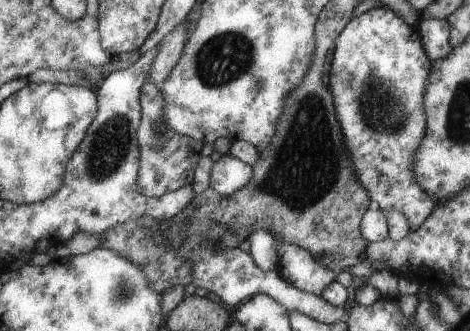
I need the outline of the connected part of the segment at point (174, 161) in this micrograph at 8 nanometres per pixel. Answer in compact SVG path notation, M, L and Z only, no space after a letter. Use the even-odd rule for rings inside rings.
M149 81L143 86L141 96L143 118L141 125L141 190L145 196L160 197L193 184L193 174L204 146L203 141L180 135L166 121L163 92Z

